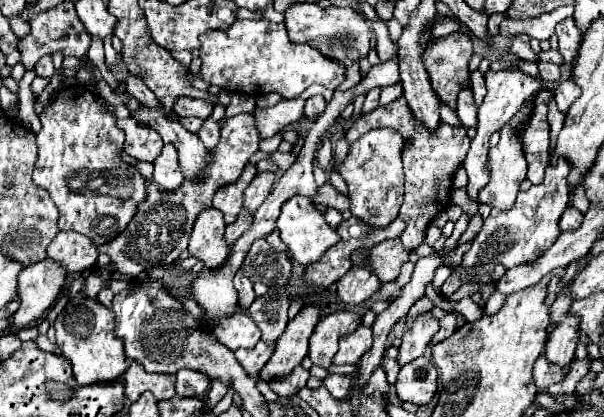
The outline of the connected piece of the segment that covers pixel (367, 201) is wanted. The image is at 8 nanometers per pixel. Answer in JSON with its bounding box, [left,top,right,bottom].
[334,129,404,227]

